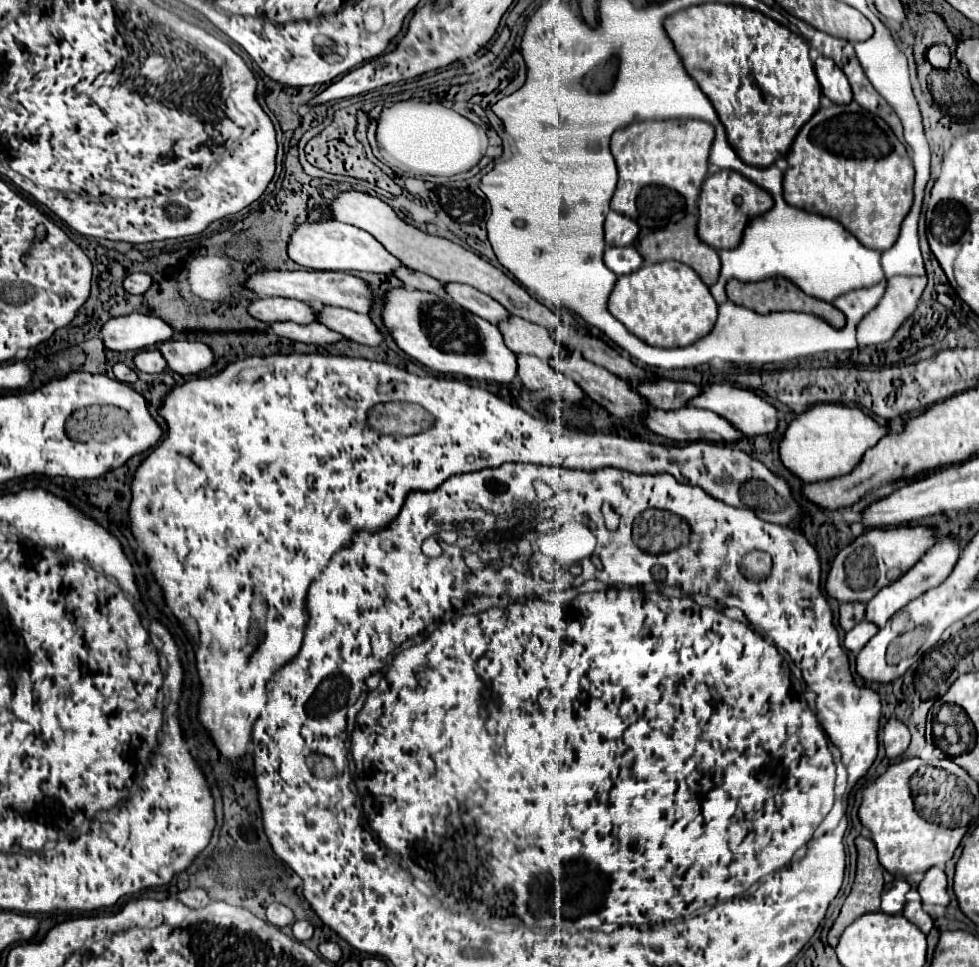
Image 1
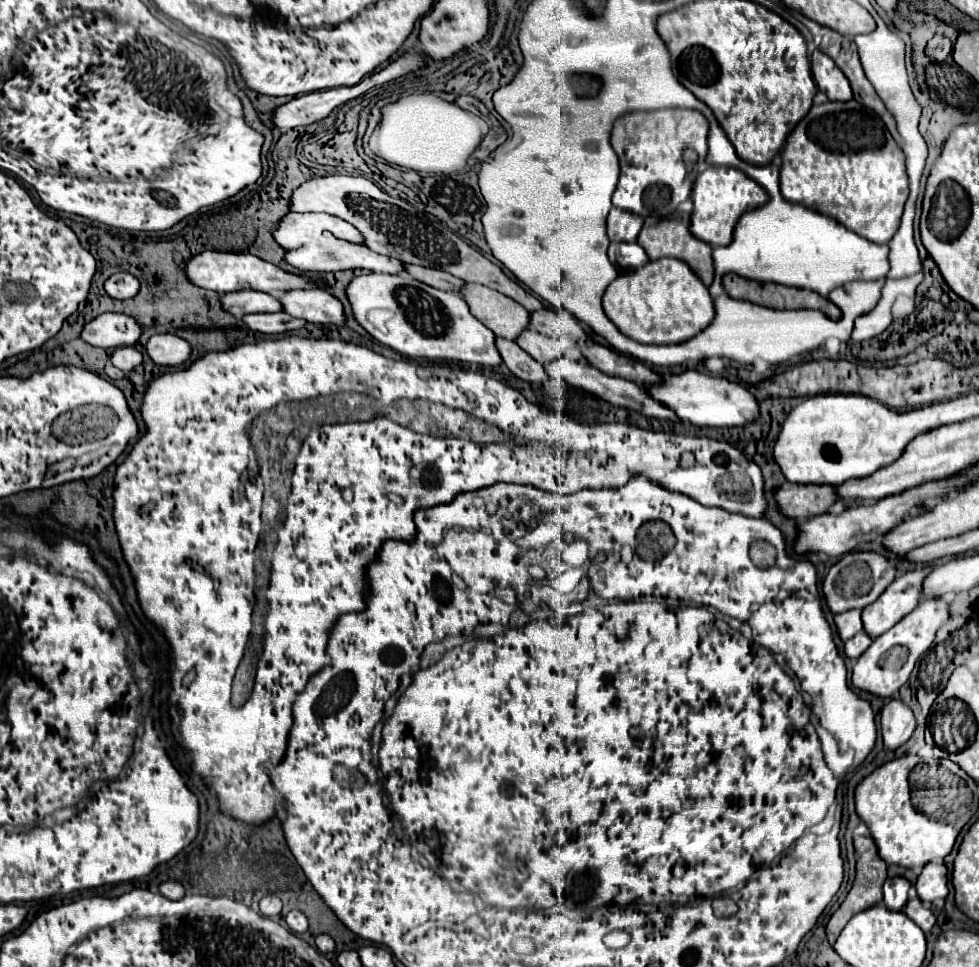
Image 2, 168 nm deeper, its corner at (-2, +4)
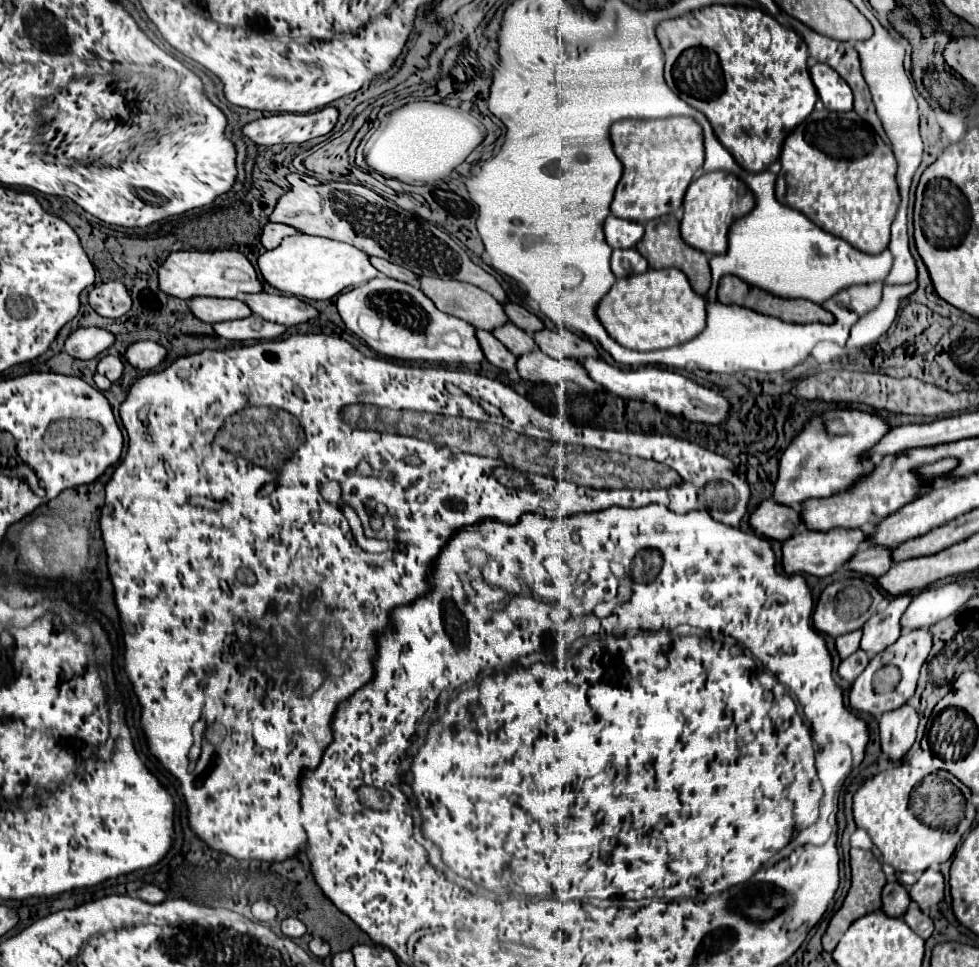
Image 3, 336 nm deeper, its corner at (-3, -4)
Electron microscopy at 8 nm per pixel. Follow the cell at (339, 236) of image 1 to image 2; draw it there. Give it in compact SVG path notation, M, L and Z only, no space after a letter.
M290 212L278 222L272 236L282 248L290 250L290 248L300 246L300 232L332 232L336 238L364 244L360 234L356 234L356 230L352 230L352 226L348 226L348 222L344 222L336 216L328 216L328 214Z

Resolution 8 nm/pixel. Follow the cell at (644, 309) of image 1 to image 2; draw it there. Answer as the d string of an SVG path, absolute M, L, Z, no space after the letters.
M660 258L648 262L636 270L622 272L604 292L604 312L622 330L622 334L632 336L644 344L672 344L686 342L696 336L700 330L708 326L714 318L714 302L708 288L700 282L700 278L678 258Z

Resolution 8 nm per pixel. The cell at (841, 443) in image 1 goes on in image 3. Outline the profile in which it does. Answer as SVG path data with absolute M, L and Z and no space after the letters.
M855 408L825 410L823 414L811 418L781 454L773 498L781 504L801 508L809 498L833 496L847 490L847 486L853 486L861 474L869 474L869 470L873 470L875 464L869 462L869 458L861 462L861 454L877 446L889 430L891 426L877 414Z

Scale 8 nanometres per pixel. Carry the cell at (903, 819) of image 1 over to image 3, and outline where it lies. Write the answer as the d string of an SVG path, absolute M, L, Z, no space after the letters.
M901 764L897 768L879 772L871 780L867 780L853 796L853 814L855 824L859 828L865 828L871 836L873 844L881 850L883 862L893 866L901 872L913 872L921 874L933 864L947 862L955 846L961 840L961 832L955 830L937 830L921 824L909 810L909 798L913 786L923 778L923 770L915 770L909 764Z

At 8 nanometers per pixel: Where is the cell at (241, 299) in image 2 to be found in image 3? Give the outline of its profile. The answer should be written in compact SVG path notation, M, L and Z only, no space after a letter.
M193 298L189 308L199 320L203 320L207 324L239 320L239 318L247 318L253 314L249 310L249 306L245 306L245 302L221 300L221 298Z

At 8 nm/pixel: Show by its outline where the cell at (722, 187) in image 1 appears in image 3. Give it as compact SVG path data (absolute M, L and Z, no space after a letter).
M707 172L689 184L683 208L685 208L681 220L683 240L693 248L703 250L705 254L725 254L729 226L735 222L735 218L741 218L755 208L755 196L747 188L747 184L733 174Z

